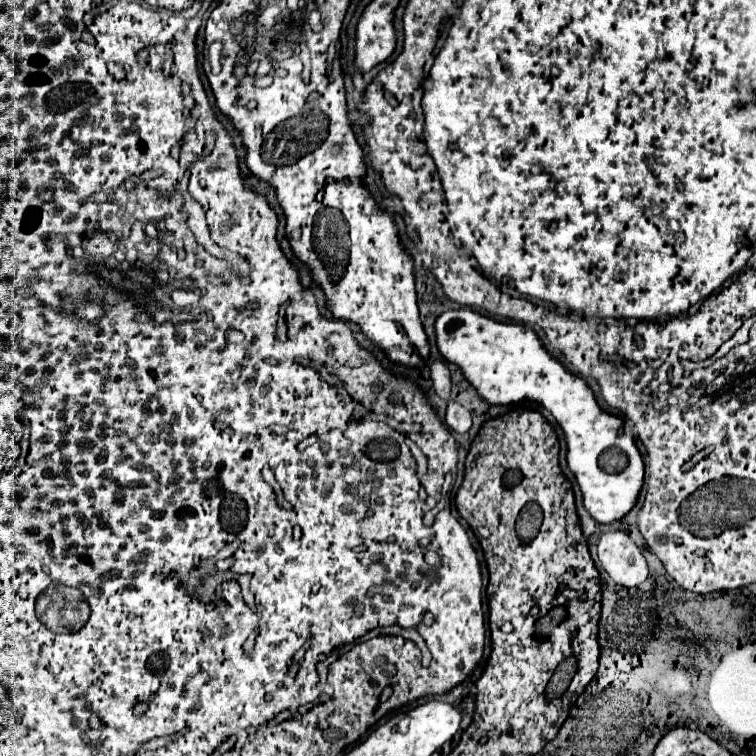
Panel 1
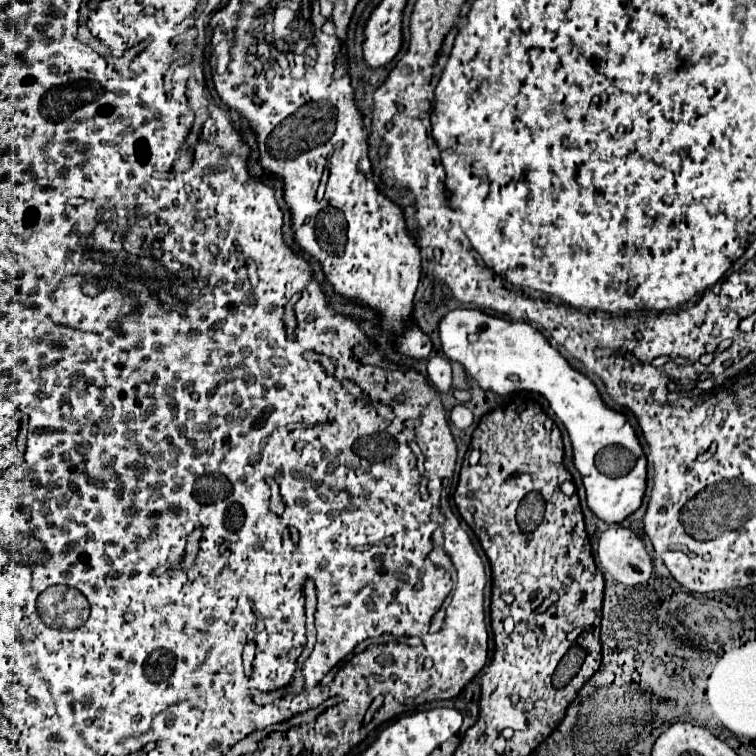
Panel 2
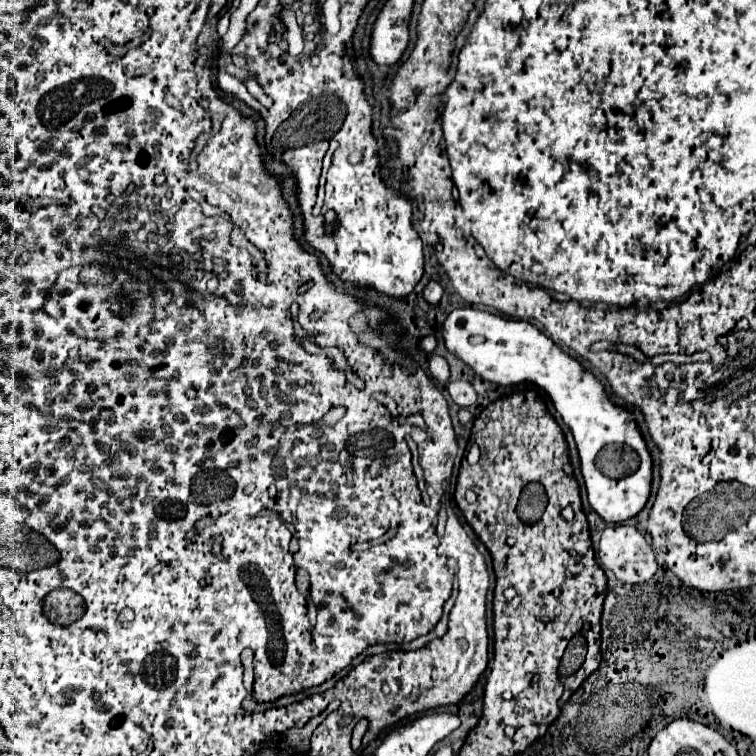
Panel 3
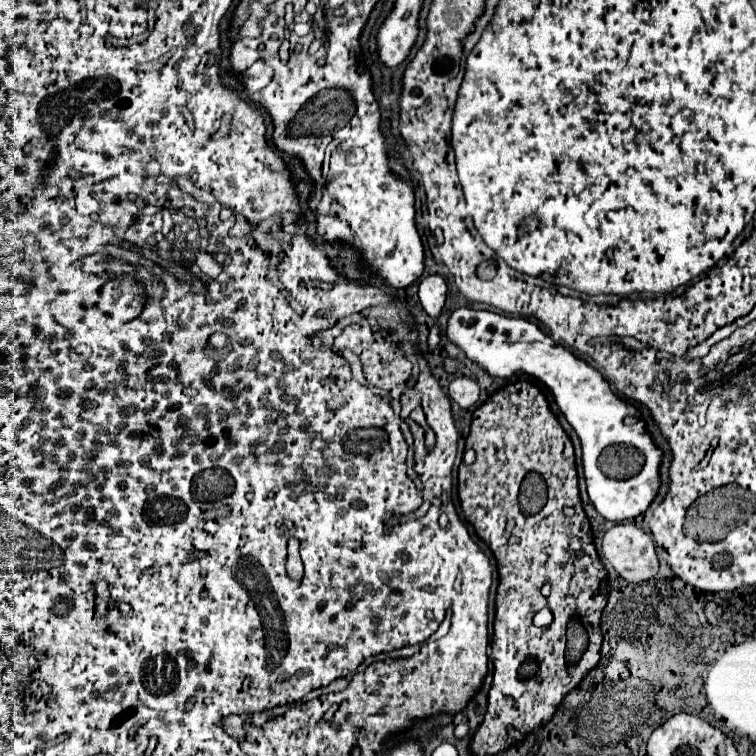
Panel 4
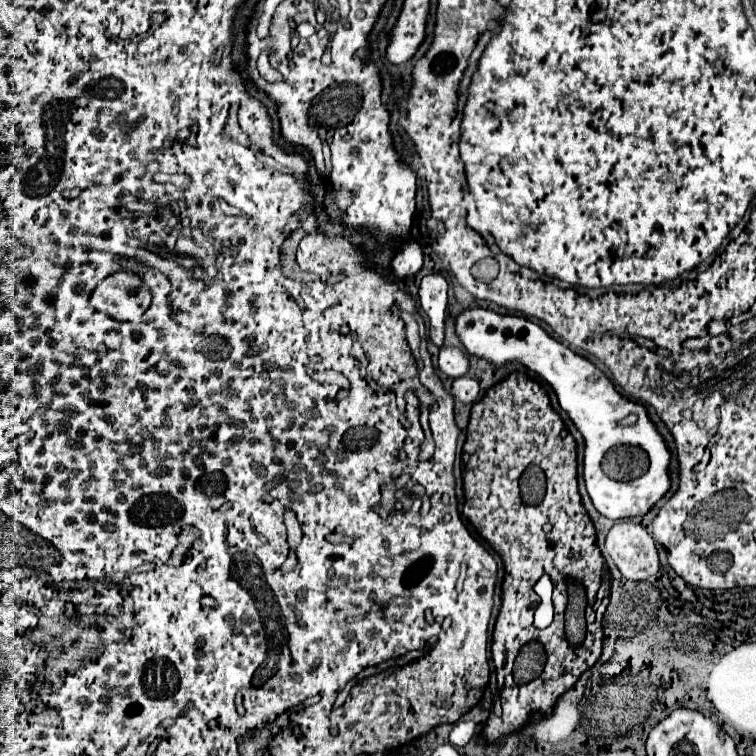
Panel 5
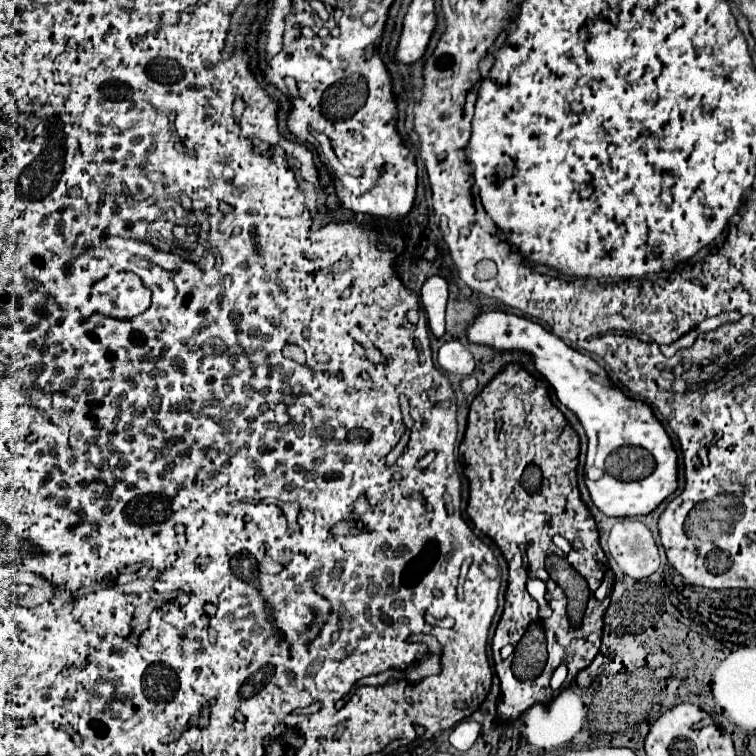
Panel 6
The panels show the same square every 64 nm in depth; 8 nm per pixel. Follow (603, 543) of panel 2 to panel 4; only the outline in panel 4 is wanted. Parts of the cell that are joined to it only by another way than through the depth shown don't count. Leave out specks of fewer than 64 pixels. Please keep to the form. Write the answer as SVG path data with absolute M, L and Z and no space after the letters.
M630 522L612 526L602 538L602 556L626 582L646 582L656 576L659 560L650 536Z

